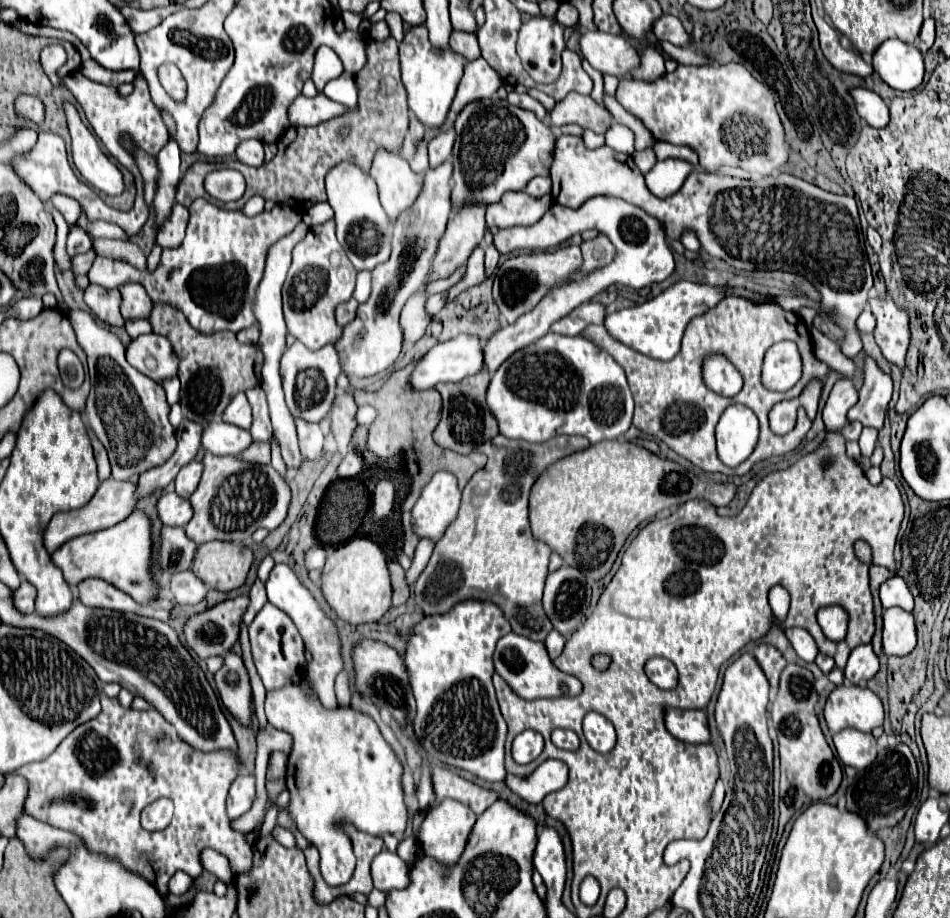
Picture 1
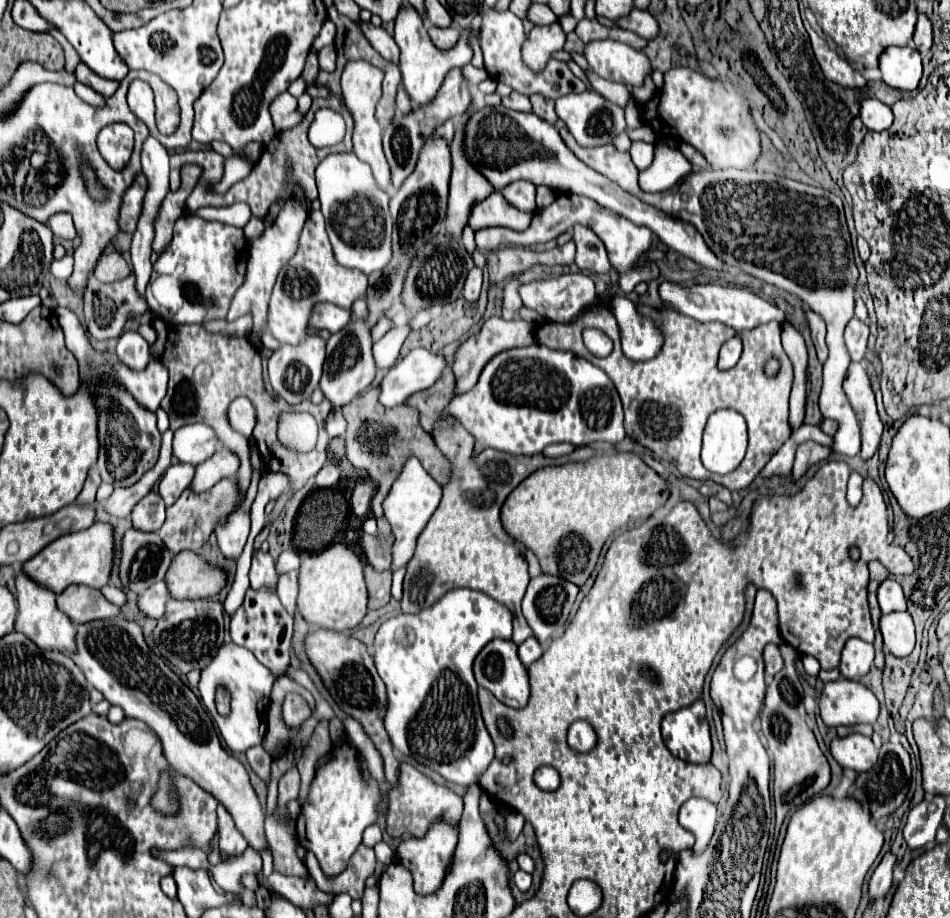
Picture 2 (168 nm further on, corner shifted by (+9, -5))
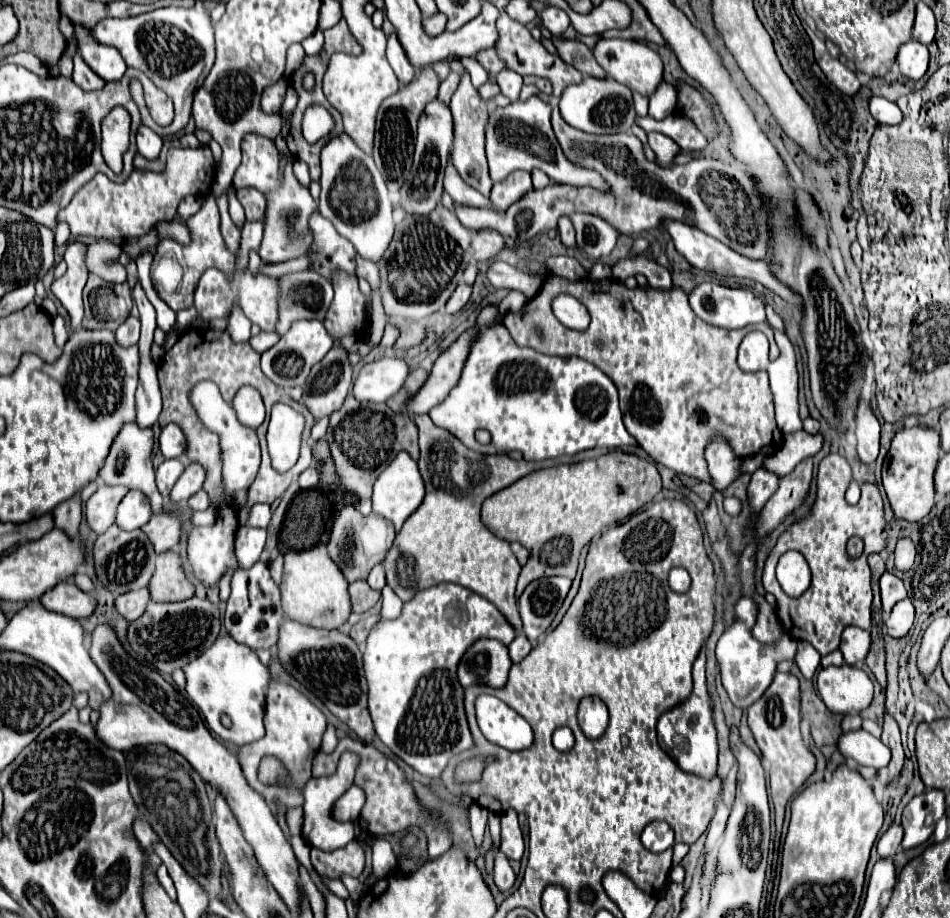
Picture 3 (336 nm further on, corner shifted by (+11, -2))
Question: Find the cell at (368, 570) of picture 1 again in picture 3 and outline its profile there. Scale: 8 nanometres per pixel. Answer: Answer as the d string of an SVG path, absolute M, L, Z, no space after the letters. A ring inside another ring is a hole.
M321 543L311 550L288 550L285 553L285 572L281 584L281 604L285 618L297 620L315 628L339 628L351 616L349 582L331 560L326 545Z

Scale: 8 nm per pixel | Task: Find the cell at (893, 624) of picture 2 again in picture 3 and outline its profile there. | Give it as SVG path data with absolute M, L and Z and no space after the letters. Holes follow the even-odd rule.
M911 598L901 600L893 608L891 616L885 620L889 636L891 638L903 638L903 636L907 636L907 632L913 626L913 616L915 616L915 610L913 610L913 604L911 604Z

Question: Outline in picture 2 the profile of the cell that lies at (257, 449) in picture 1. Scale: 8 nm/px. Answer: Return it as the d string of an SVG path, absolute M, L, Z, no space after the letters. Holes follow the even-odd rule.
M221 447L219 451L215 451L215 455L211 455L211 459L205 459L195 467L195 477L189 487L193 493L203 493L211 489L215 483L219 483L219 479L233 477L237 469L239 459L229 449Z

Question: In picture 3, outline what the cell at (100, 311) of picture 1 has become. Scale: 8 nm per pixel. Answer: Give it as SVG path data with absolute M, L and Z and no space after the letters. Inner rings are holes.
M89 274L87 286L83 290L83 300L85 300L83 328L87 330L107 328L115 332L117 326L123 324L133 310L131 288L127 282L109 284L93 274Z

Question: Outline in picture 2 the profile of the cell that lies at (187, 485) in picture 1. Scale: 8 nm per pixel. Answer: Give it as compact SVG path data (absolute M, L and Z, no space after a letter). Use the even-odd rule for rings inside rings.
M173 463L165 473L163 473L163 479L159 481L159 495L163 497L165 505L173 505L179 495L189 487L191 479L193 479L193 471L195 467L193 465L187 465L187 463Z

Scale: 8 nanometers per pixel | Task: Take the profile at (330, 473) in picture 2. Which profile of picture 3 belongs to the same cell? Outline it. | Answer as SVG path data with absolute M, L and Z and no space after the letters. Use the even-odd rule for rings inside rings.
M311 466L299 476L299 484L301 488L313 488L315 484L319 484L319 478L321 478L321 472L315 466Z

